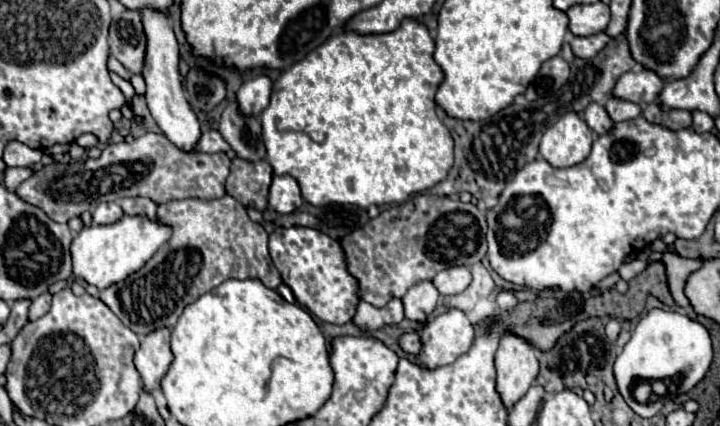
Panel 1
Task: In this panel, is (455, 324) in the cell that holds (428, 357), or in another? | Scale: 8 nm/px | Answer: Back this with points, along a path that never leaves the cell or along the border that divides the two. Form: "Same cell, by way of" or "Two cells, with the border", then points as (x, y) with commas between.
Same cell, by way of (444, 341)

